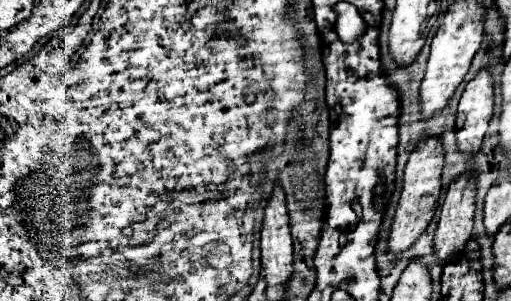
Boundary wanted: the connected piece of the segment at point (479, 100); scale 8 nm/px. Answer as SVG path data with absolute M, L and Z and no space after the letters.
M480 69L478 75L472 81L468 81L456 113L456 137L462 153L474 153L480 149L492 113L494 113L492 73L488 69Z

